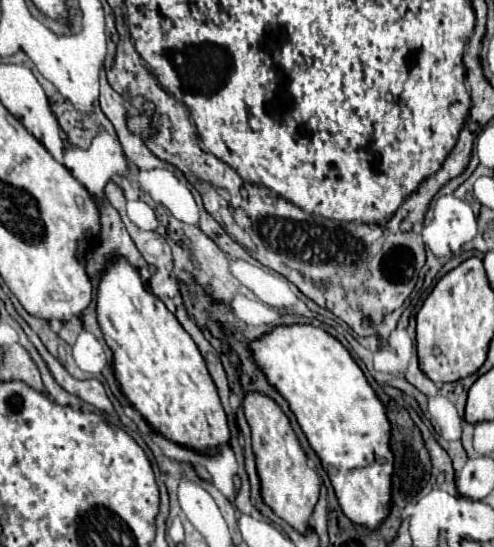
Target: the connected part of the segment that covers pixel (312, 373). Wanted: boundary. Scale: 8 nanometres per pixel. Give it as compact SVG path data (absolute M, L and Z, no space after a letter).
M295 324L279 326L271 334L251 342L251 352L255 364L265 372L267 380L289 402L311 448L321 458L321 464L329 474L343 514L353 524L365 526L369 530L381 528L391 510L391 476L393 476L391 422L385 404L377 398L363 370L351 358L349 350L337 338L333 338L321 328Z

